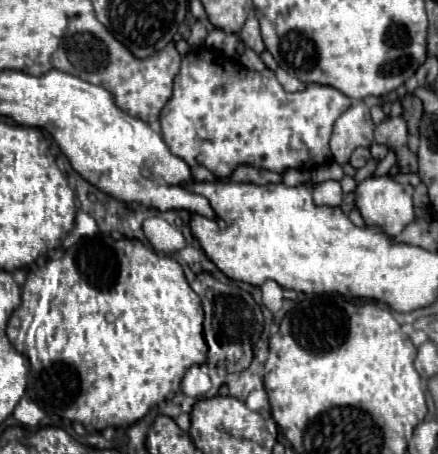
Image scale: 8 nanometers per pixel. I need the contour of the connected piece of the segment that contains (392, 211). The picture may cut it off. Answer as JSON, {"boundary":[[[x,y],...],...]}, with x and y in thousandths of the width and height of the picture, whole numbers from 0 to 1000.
{"boundary":[[[890,388],[840,392],[813,414],[813,458],[836,493],[881,502],[890,520],[909,520],[941,485],[945,414],[900,401]]]}

